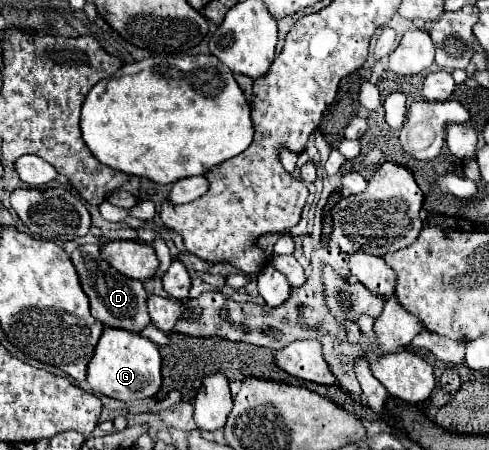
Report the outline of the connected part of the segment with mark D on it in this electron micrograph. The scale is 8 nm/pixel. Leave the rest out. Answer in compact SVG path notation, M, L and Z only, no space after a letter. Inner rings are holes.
M83 245L83 247L77 247L73 253L71 253L71 261L75 265L75 271L79 275L79 281L81 281L81 287L85 291L85 295L89 297L89 303L91 303L91 315L105 323L107 327L117 327L117 329L127 329L127 331L133 331L133 333L139 333L143 327L147 327L151 323L149 319L149 313L147 313L147 307L145 307L145 299L147 299L147 293L141 285L141 281L135 281L135 279L129 279L125 275L121 275L117 269L113 269L109 265L107 259L103 259L101 255L101 247L97 245Z

